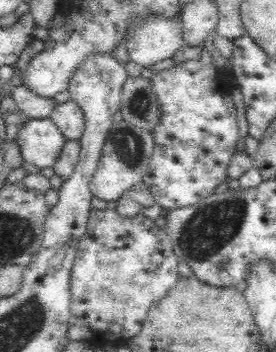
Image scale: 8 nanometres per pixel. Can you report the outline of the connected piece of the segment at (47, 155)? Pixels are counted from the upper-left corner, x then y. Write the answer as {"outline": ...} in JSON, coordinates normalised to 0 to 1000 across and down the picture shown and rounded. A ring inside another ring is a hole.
{"outline":[[[105,338],[62,378],[62,403],[87,457],[152,474],[192,474],[243,395],[185,341]]]}

